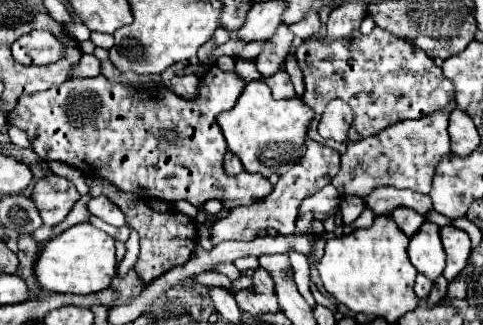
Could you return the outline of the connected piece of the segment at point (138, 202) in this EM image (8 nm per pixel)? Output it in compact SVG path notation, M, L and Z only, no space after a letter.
M89 177L87 185L89 185L93 197L97 197L97 195L109 197L123 211L127 227L139 233L141 253L137 257L135 271L137 271L141 283L147 285L149 281L153 281L161 273L169 271L171 267L175 267L179 263L185 263L191 257L191 253L195 249L195 241L197 241L197 231L193 227L193 219L189 219L189 217L185 217L183 213L177 213L177 211L165 211L165 213L153 211L139 195L125 193L125 191L113 187L113 183L107 183L107 181L97 179L97 177L93 177L93 179Z

